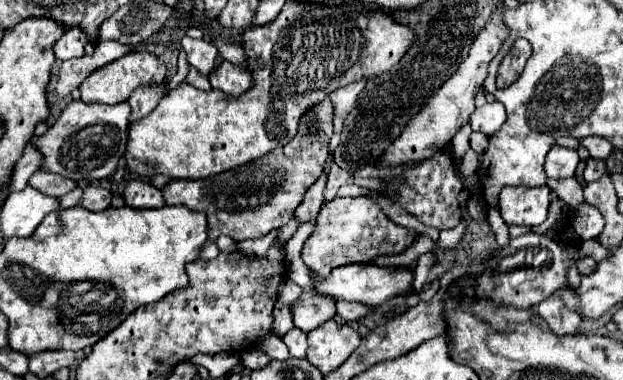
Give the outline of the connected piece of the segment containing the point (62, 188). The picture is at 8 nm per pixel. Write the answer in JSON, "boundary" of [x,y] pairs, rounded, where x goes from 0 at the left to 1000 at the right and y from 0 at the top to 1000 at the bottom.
{"boundary":[[[64,445],[48,466],[48,487],[58,492],[64,508],[80,513],[80,518],[100,518],[100,513],[106,513],[125,492],[125,482],[116,471],[106,471],[100,461],[87,461],[77,450],[71,455]]]}

